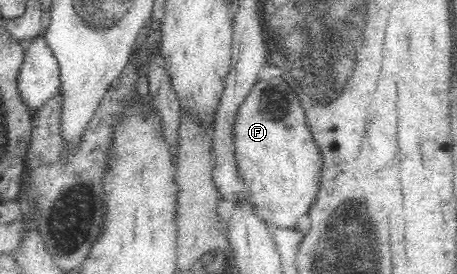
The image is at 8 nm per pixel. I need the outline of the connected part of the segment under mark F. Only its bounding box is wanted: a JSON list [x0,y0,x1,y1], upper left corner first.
[234,75,325,229]

